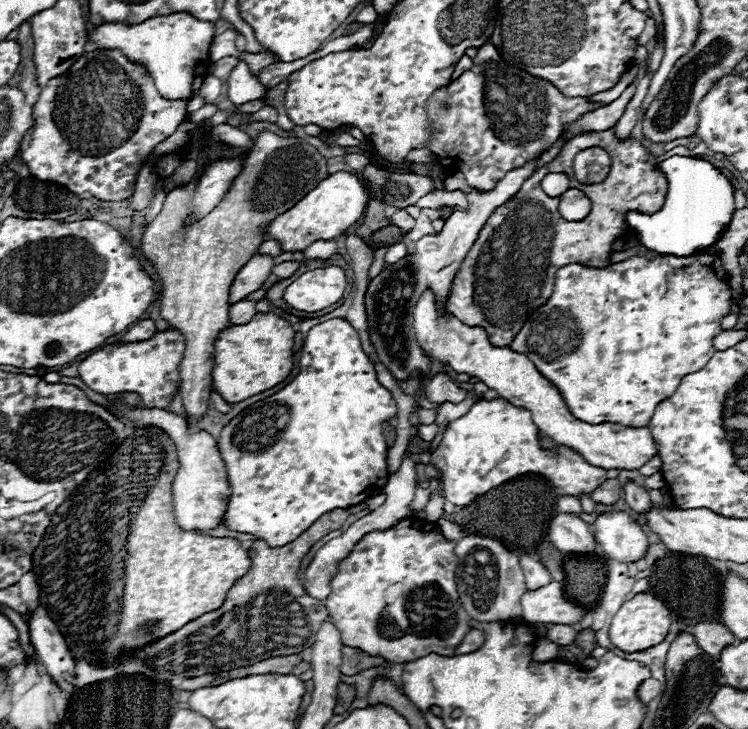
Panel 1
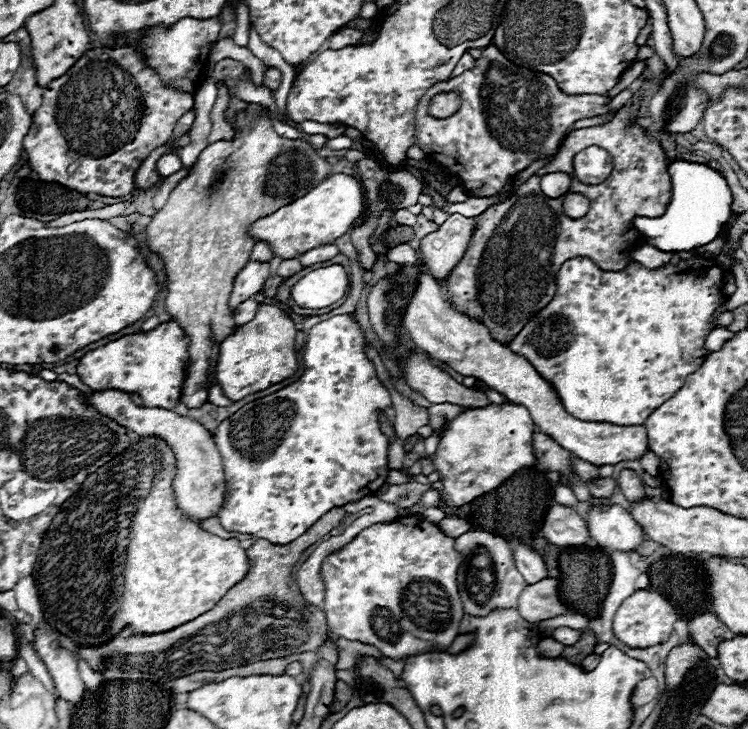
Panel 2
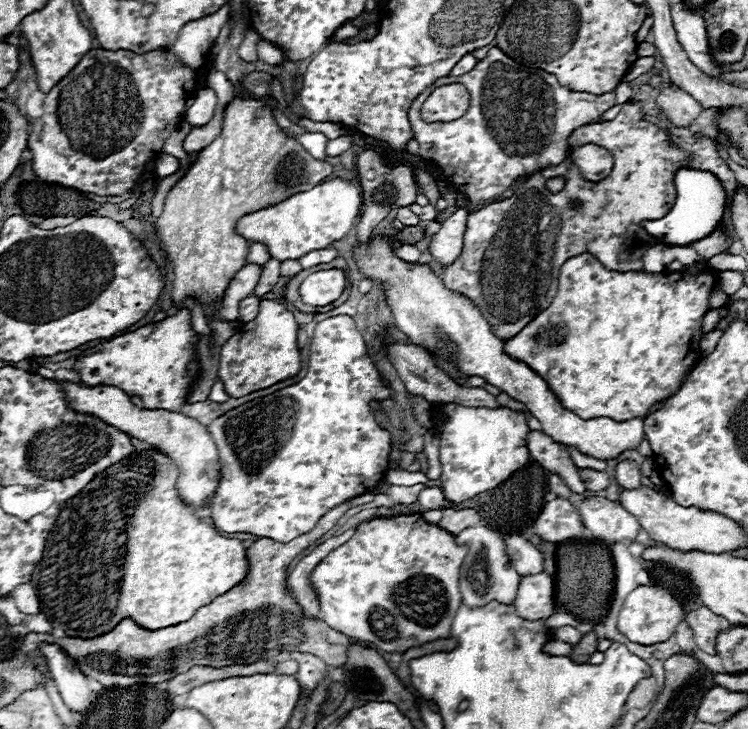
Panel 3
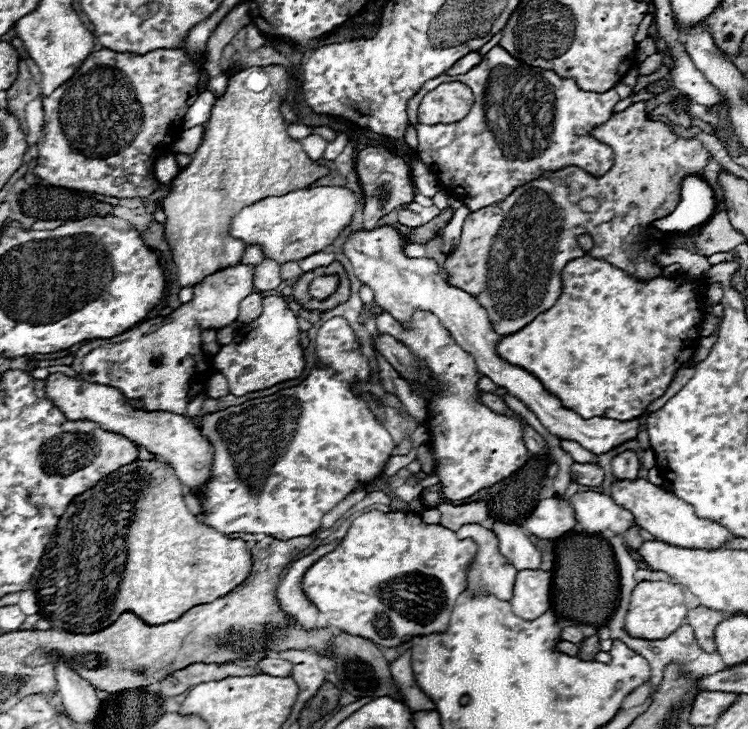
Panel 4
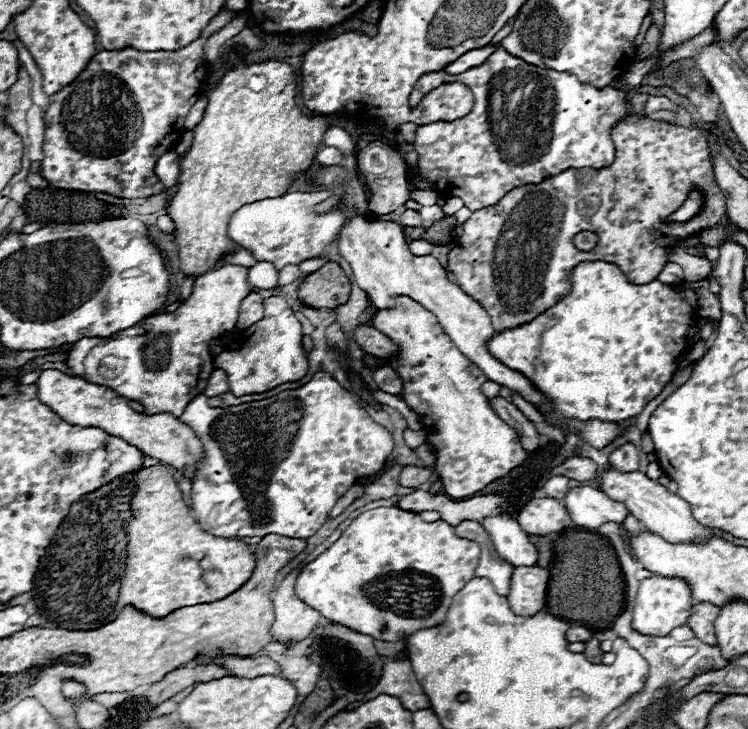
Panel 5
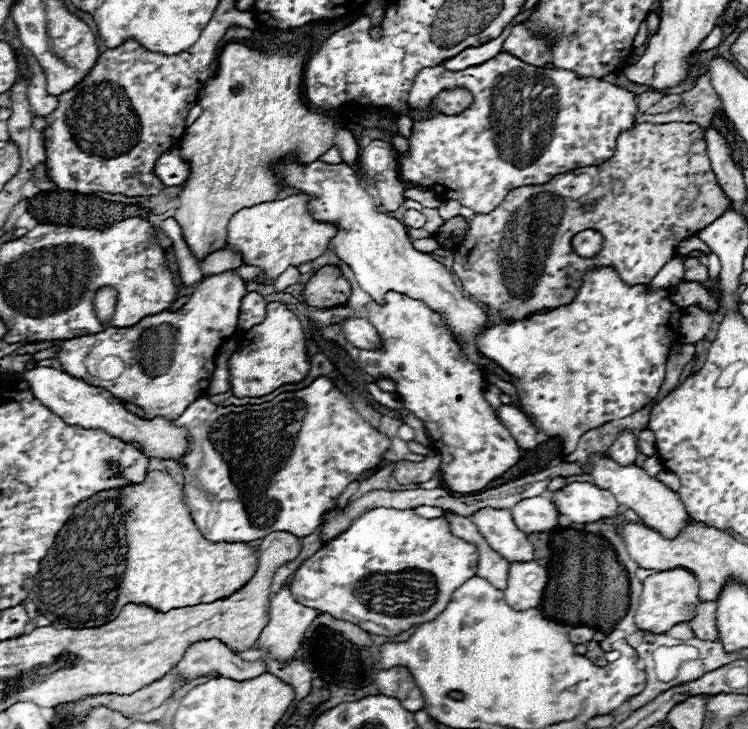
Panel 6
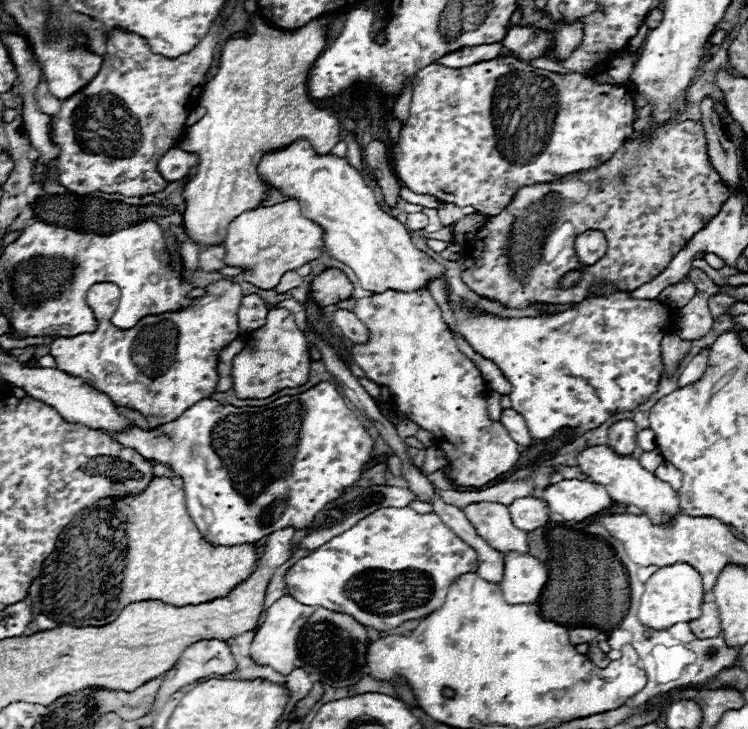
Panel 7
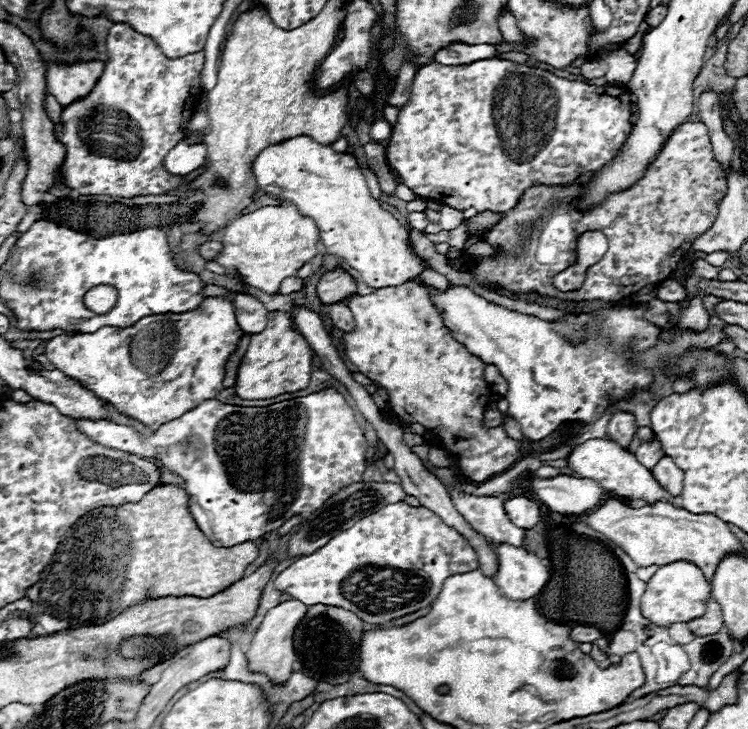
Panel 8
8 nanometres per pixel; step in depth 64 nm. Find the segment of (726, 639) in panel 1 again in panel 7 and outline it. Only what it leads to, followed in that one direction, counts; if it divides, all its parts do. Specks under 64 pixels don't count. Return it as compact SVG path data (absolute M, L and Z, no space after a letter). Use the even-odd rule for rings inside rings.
M714 602L702 604L702 614L694 622L688 622L690 630L696 634L696 638L714 638L720 634L720 618L718 618L718 606Z

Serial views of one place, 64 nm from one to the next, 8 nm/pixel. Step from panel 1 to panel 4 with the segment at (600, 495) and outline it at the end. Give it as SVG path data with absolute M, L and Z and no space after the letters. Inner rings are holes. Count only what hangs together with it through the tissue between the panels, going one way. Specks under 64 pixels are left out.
M572 464L572 472L570 476L582 484L582 486L588 486L588 488L594 488L594 486L600 486L604 482L604 470L600 466L594 466L594 464Z

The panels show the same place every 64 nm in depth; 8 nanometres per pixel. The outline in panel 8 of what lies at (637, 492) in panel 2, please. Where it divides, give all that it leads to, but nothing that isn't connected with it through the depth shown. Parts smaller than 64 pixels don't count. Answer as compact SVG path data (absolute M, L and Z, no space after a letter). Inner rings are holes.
M616 412L608 422L608 438L626 450L630 450L630 442L634 438L636 430L638 430L638 426L636 426L634 416L626 414L626 412Z

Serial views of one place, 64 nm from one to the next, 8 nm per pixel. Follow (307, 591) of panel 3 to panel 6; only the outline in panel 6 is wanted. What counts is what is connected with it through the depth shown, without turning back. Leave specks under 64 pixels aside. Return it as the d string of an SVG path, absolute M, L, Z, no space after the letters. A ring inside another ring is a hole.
M282 586L270 602L270 622L260 634L258 648L268 648L278 660L292 660L302 646L306 628L318 614L318 610L296 602L290 588Z

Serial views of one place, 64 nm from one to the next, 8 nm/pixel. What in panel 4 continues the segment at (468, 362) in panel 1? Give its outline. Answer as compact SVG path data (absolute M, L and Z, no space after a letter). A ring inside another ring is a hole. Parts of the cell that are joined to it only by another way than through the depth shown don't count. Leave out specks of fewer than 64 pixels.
M392 226L374 228L370 232L364 232L364 230L354 232L348 236L344 244L344 254L352 262L352 268L358 280L362 284L368 284L374 290L376 302L384 310L388 310L400 324L410 324L414 310L424 310L424 312L434 314L440 320L440 324L452 334L452 338L460 344L460 348L474 358L476 370L488 376L498 388L506 388L510 396L524 402L538 416L542 426L560 440L574 440L592 454L604 454L638 436L638 430L640 430L638 418L628 420L628 422L598 418L598 416L586 420L578 416L576 412L566 410L562 402L556 396L552 396L534 374L502 360L496 352L496 344L500 336L492 330L486 310L478 304L478 300L466 294L464 290L448 286L446 280L440 276L434 260L406 258L402 252L402 246L404 246L404 240Z

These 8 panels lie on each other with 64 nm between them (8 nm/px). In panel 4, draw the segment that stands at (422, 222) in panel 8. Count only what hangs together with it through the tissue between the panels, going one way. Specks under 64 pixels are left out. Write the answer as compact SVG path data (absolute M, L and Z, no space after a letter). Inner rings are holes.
M404 208L404 210L400 210L400 212L398 212L398 222L400 222L400 224L404 224L404 226L408 226L408 228L422 226L422 220L420 220L420 216L418 216L416 212L408 210L408 208Z

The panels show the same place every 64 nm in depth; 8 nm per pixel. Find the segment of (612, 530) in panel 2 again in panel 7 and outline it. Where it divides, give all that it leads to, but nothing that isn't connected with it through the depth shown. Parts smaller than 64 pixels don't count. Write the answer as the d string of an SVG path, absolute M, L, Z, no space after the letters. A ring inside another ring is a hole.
M562 480L542 490L542 500L552 512L562 514L564 520L588 520L614 506L614 500L604 486L588 480Z

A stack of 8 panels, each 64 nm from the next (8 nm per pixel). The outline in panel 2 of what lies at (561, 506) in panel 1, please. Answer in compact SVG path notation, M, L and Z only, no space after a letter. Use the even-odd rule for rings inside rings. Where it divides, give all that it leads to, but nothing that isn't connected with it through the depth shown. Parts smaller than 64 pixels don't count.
M556 486L554 502L562 504L562 506L570 506L570 508L576 508L578 506L578 500L576 500L574 492L570 488L566 488L566 486Z

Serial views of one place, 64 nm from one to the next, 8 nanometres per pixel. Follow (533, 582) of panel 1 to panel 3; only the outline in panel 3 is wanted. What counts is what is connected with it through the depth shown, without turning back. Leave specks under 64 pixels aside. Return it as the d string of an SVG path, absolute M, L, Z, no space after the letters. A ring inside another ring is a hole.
M506 534L504 542L508 558L520 576L534 576L544 572L542 554L528 540L524 540L520 534Z

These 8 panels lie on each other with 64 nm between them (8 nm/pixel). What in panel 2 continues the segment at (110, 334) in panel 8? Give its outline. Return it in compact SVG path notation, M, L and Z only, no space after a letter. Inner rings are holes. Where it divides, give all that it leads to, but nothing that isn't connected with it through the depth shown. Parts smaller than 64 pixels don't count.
M250 260L236 276L234 280L234 288L230 292L230 308L234 310L240 302L248 300L252 294L256 294L258 290L264 288L264 282L270 274L270 262L258 262L258 260ZM170 320L166 324L160 324L156 330L148 334L124 336L114 342L108 342L106 346L98 350L88 352L80 360L78 376L92 390L136 392L138 396L142 396L142 402L146 408L158 406L158 408L172 410L182 394L184 368L186 368L186 358L188 358L188 342L190 338L186 336L186 332L174 320ZM106 366L110 368L108 370L110 374L106 374Z

